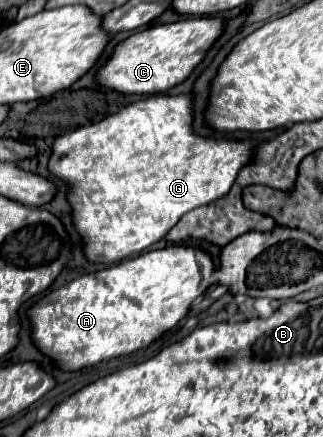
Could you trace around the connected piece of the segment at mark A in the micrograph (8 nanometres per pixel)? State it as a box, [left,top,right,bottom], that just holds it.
[28,245,214,371]

